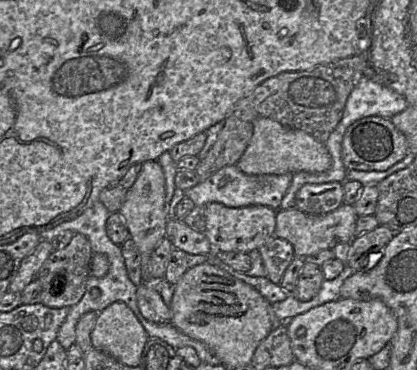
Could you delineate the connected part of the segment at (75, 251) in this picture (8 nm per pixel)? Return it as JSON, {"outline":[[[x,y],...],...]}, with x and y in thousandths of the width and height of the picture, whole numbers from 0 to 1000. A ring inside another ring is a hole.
{"outline":[[[180,630],[158,668],[125,678],[86,743],[101,781],[98,822],[122,832],[170,830],[185,822],[206,784],[221,692],[213,649],[192,630]]]}

